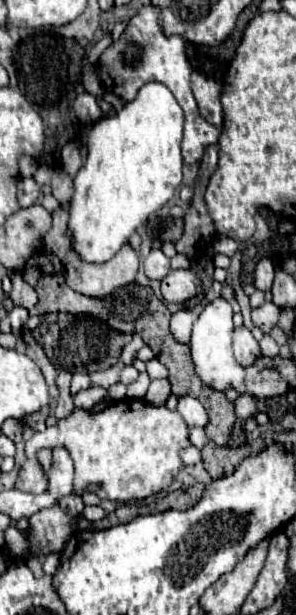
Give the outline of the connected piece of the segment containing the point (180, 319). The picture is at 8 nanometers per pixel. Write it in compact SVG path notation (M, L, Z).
M178 312L172 316L172 322L170 322L170 332L172 336L182 342L182 344L188 344L190 342L190 332L192 332L192 324L196 320L196 314L192 312Z

